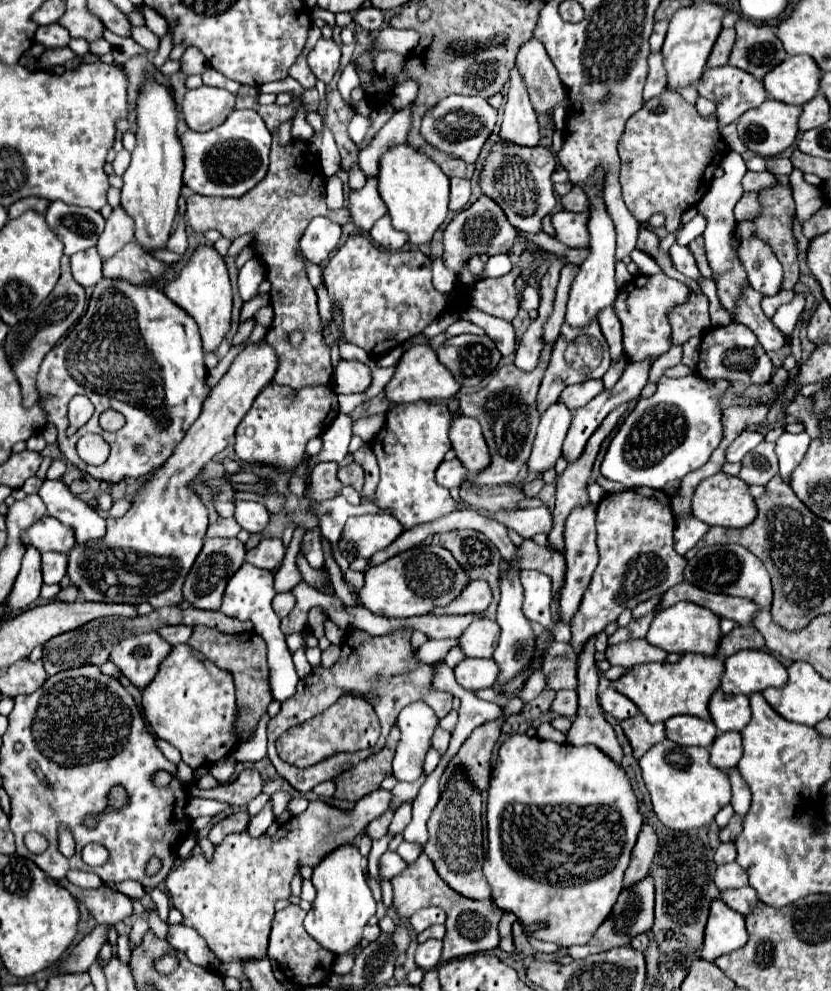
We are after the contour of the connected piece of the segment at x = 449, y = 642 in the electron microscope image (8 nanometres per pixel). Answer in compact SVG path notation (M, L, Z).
M453 637L453 639L429 639L423 647L417 649L417 659L423 663L437 663L437 661L445 659L447 651L457 647L457 645L459 645L457 637Z

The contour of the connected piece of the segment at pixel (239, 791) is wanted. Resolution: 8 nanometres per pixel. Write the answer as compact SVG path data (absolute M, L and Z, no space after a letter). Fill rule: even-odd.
M245 769L233 783L227 785L217 785L213 789L197 789L191 787L189 795L195 797L209 797L209 799L219 799L219 801L227 801L229 805L247 805L251 799L255 799L263 789L263 779L259 775L259 771L255 769Z

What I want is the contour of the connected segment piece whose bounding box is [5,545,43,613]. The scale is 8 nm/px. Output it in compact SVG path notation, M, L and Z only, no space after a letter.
M27 547L27 553L23 557L23 565L21 571L17 575L17 581L13 585L13 591L9 595L9 599L5 601L7 611L11 613L13 609L25 609L27 605L31 605L41 591L43 579L41 579L41 553L35 547Z

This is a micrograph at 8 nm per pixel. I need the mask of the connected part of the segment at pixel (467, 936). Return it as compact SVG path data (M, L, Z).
M423 853L415 863L411 863L401 875L391 879L393 883L393 905L397 907L401 919L409 919L415 911L423 909L423 907L441 907L447 913L447 933L443 939L443 953L441 953L441 961L451 961L455 957L465 957L465 955L473 955L473 953L481 953L481 951L489 951L489 949L497 949L499 947L499 933L497 933L497 923L503 915L503 911L497 909L497 905L493 905L491 899L485 901L473 901L467 897L461 897L459 893L455 893L435 871L433 863L429 861L429 857Z

